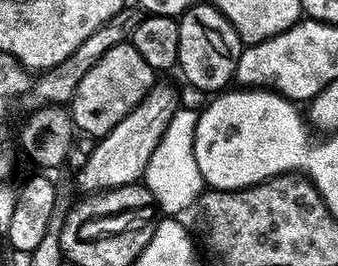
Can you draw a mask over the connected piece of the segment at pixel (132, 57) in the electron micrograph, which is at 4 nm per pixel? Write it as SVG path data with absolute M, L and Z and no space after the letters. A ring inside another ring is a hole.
M124 42L111 46L80 79L68 105L74 129L94 138L106 136L108 132L115 130L115 126L119 126L119 122L123 122L123 118L127 118L127 114L131 114L131 110L135 110L135 106L143 102L154 83L153 68L143 62L143 57L139 50L135 50L133 43Z

